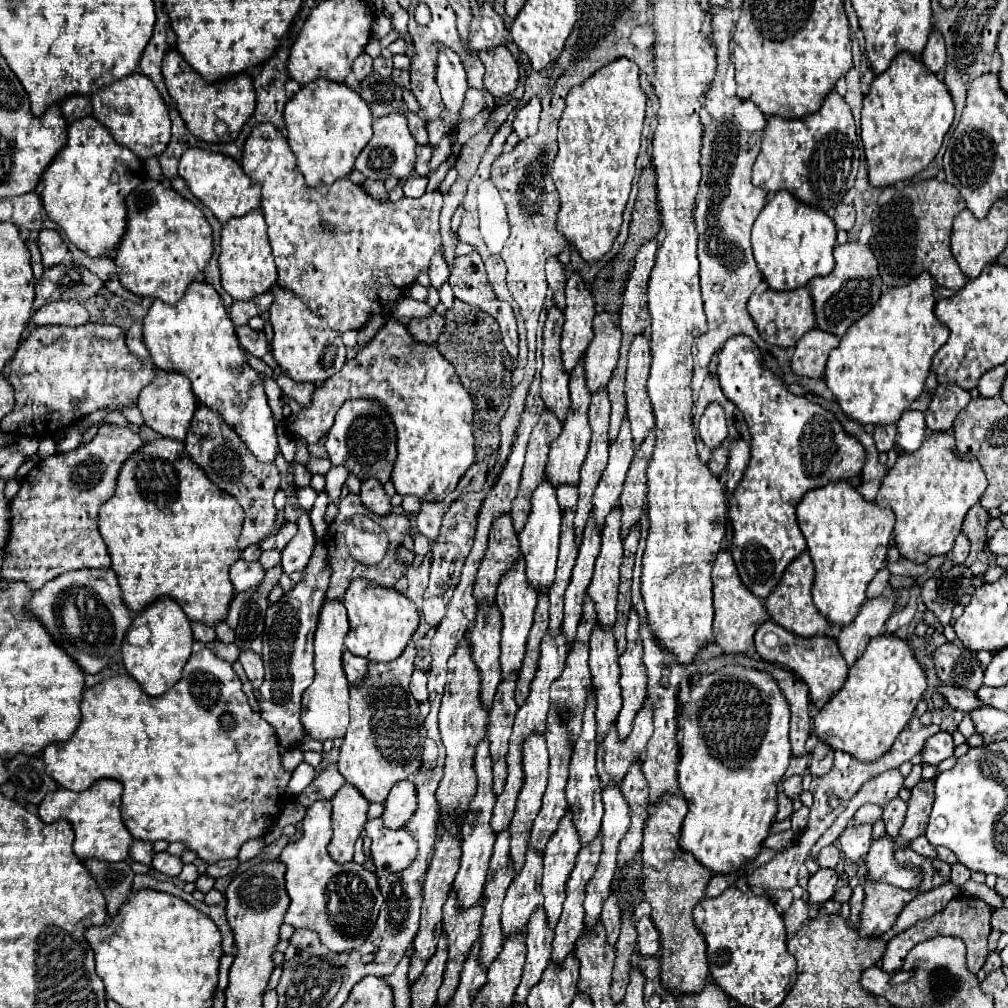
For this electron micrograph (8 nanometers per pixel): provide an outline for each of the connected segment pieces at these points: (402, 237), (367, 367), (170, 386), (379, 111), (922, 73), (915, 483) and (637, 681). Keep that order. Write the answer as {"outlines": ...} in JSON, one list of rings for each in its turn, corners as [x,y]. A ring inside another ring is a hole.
{"outlines":[[[[259,124],[251,130],[243,146],[241,168],[249,178],[261,184],[261,212],[269,228],[267,234],[279,270],[277,282],[305,298],[309,308],[321,314],[337,332],[361,328],[375,314],[389,316],[399,296],[405,296],[407,286],[415,282],[421,270],[429,268],[431,256],[441,252],[439,210],[443,196],[439,190],[427,192],[417,200],[401,198],[397,204],[379,204],[349,178],[339,178],[331,186],[321,184],[311,188],[297,170],[295,154],[291,152],[287,138],[269,124]]],[[[389,318],[369,344],[349,358],[337,374],[315,388],[309,406],[286,419],[287,432],[293,438],[301,438],[307,446],[317,444],[333,426],[333,418],[343,402],[357,398],[379,402],[395,424],[397,460],[391,482],[397,494],[413,494],[419,500],[435,502],[443,492],[455,490],[461,476],[475,462],[475,438],[471,432],[473,400],[461,386],[453,366],[435,346],[417,342],[403,320]]],[[[157,372],[153,382],[141,390],[137,402],[139,402],[139,410],[143,414],[143,422],[149,428],[153,428],[157,434],[161,434],[165,438],[175,438],[181,442],[185,440],[193,412],[197,408],[197,398],[193,394],[189,378],[185,378],[183,374],[177,374],[177,372]]],[[[371,72],[363,78],[359,84],[359,96],[369,104],[373,118],[399,112],[405,104],[401,98],[401,88],[395,86],[391,78],[383,78],[377,72]]],[[[901,52],[893,58],[889,68],[879,74],[873,82],[869,92],[863,98],[863,110],[861,110],[861,140],[865,146],[865,158],[869,166],[869,182],[875,188],[881,186],[893,186],[899,180],[907,180],[913,174],[921,172],[939,152],[943,138],[947,130],[953,124],[955,106],[951,100],[951,94],[943,80],[939,80],[937,74],[929,72],[927,66],[913,54]]],[[[947,430],[927,436],[919,450],[899,454],[895,466],[883,478],[875,502],[895,512],[893,534],[901,556],[915,564],[923,564],[931,556],[953,550],[963,518],[969,508],[979,502],[985,488],[987,478],[981,464],[973,458],[961,458],[955,448],[955,436]]],[[[631,608],[627,622],[627,650],[619,658],[623,690],[623,708],[617,716],[619,738],[625,738],[629,734],[631,722],[647,696],[647,674],[643,664],[643,644],[639,636],[639,626],[641,626],[639,614],[635,608]]]]}

